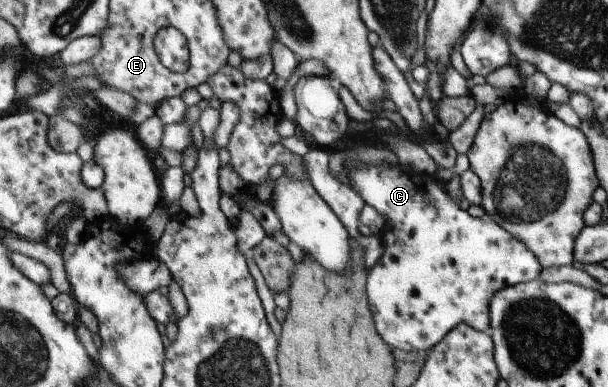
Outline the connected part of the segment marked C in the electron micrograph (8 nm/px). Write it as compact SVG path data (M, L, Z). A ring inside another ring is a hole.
M350 162L346 164L346 172L356 192L385 220L381 234L385 253L368 276L368 300L372 302L376 328L390 346L410 352L429 351L461 324L489 332L492 298L504 287L536 280L542 274L542 262L520 239L514 238L500 223L485 216L474 218L469 210L462 210L446 192L445 182L433 175L387 163L356 168Z

